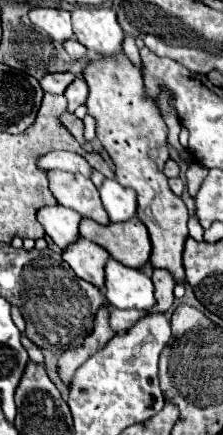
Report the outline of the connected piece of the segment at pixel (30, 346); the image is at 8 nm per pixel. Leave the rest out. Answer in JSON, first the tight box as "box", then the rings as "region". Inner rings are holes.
{"box":[23,336,43,364],"region":[[[23,336],[23,346],[27,348],[31,362],[35,362],[35,364],[43,364],[43,354],[41,354],[41,348],[39,348],[37,344],[33,344],[29,338]]]}

